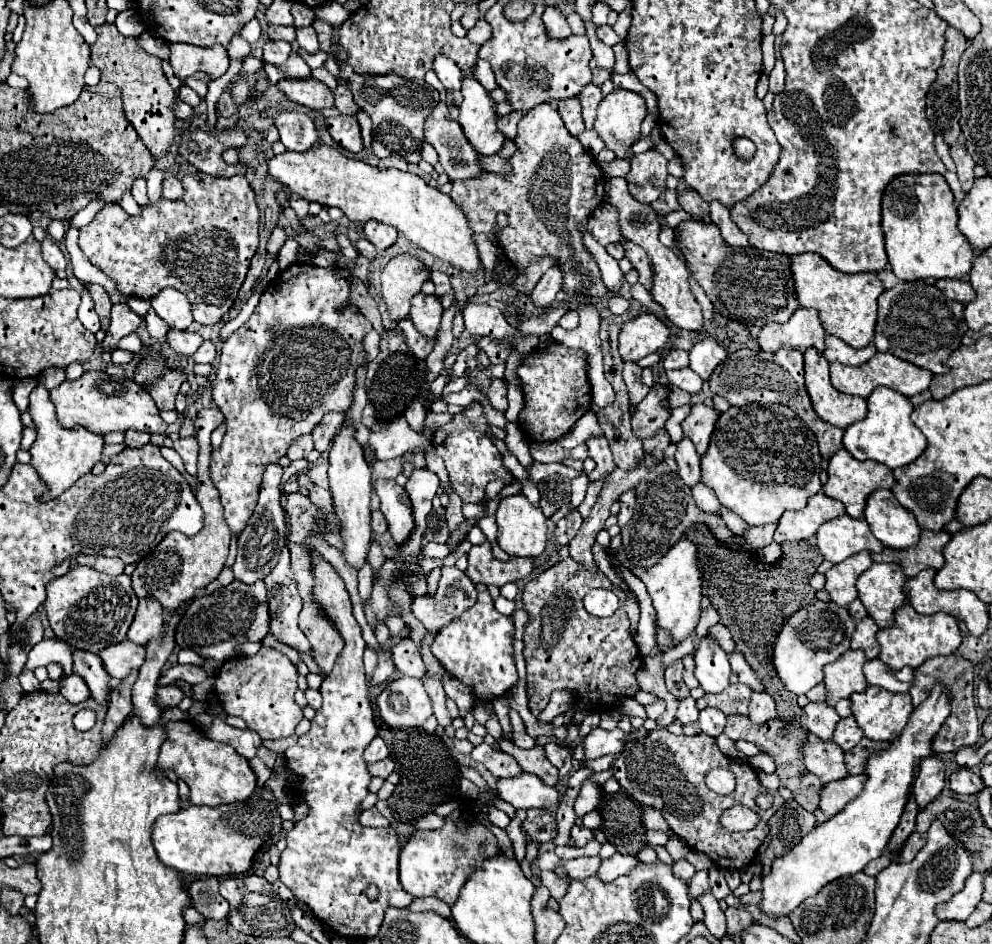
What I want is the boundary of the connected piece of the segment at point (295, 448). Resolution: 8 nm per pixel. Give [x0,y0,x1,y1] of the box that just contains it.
[288,436,314,460]

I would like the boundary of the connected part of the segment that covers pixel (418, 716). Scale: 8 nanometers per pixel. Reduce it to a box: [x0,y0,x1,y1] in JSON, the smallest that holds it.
[376,678,432,728]

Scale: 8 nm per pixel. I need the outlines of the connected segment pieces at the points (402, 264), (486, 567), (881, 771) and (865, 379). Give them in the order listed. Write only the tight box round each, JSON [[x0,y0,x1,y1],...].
[[382,254,430,320],[466,542,534,586],[762,684,948,920],[830,352,934,398]]

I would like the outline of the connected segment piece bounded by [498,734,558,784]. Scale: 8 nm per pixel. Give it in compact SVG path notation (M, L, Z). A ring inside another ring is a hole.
M502 734L502 738L498 740L498 748L504 750L504 752L508 752L508 754L512 754L512 756L518 760L518 764L520 764L520 768L522 768L524 772L536 774L536 776L542 778L546 784L556 784L556 782L558 782L558 768L552 766L550 760L546 758L544 746L536 744L534 748L528 748L528 750L526 750L526 748L516 746L514 740L510 740L510 738L506 738L506 736Z

